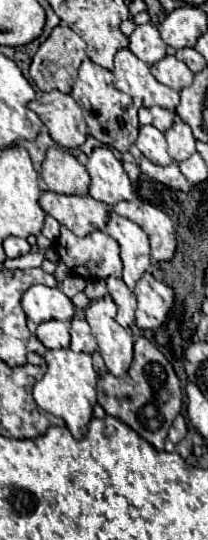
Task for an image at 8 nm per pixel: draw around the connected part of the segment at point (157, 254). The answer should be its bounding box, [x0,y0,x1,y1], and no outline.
[114,198,176,264]

